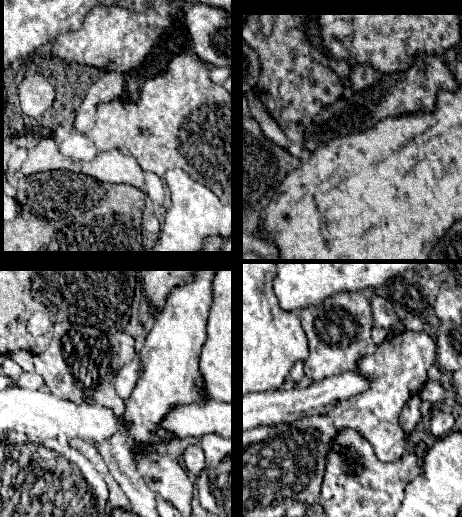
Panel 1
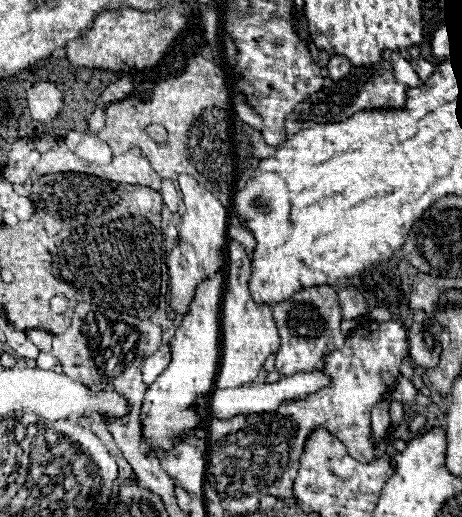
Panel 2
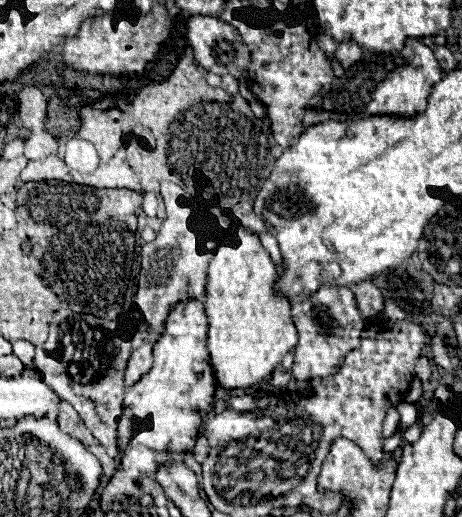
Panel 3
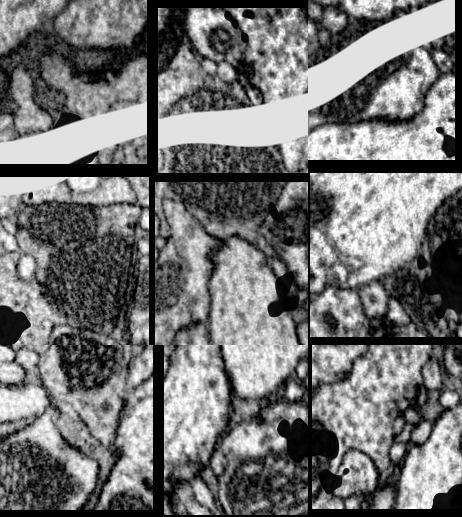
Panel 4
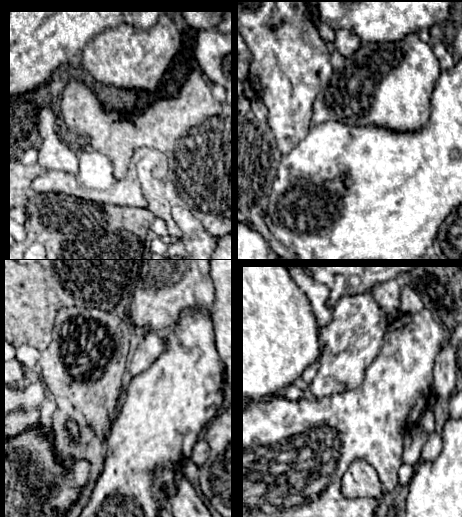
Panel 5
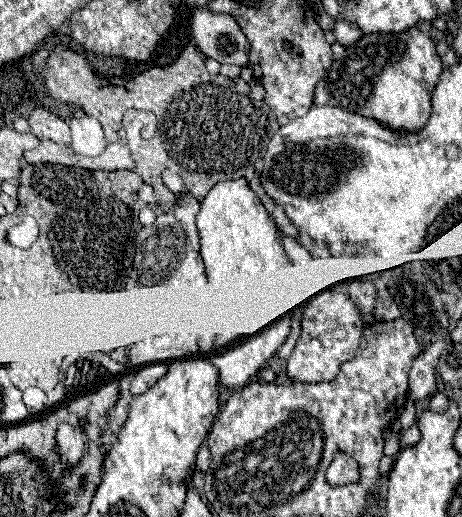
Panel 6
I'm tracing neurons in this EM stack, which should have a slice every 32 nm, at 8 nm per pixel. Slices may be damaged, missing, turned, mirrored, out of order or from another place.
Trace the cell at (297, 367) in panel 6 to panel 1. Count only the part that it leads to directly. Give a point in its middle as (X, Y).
(340, 329)

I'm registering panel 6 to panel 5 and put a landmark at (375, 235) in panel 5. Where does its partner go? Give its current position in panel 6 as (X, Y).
(364, 221)

